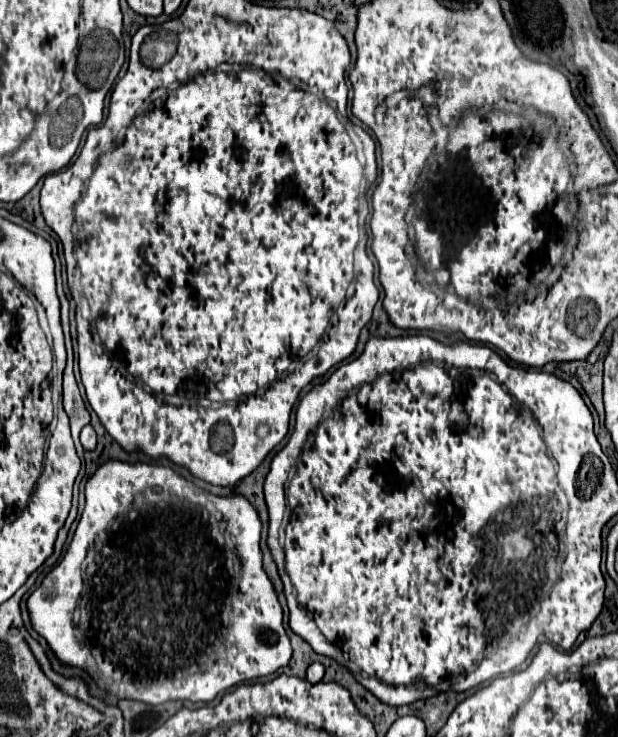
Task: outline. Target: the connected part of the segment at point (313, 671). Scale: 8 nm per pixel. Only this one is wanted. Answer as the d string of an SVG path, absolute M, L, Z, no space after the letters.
M312 663L310 667L308 667L308 671L306 671L306 679L310 681L310 683L318 683L318 681L322 681L322 677L324 677L324 665L322 663Z

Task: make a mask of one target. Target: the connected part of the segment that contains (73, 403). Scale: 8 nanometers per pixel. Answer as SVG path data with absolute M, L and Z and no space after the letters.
M68 341L68 365L66 365L66 371L64 371L64 411L70 417L72 437L78 439L80 429L90 423L90 413L88 413L88 409L86 409L82 397L80 397L78 385L76 385L76 379L74 379L74 373L72 373L72 359L74 359L72 343Z

